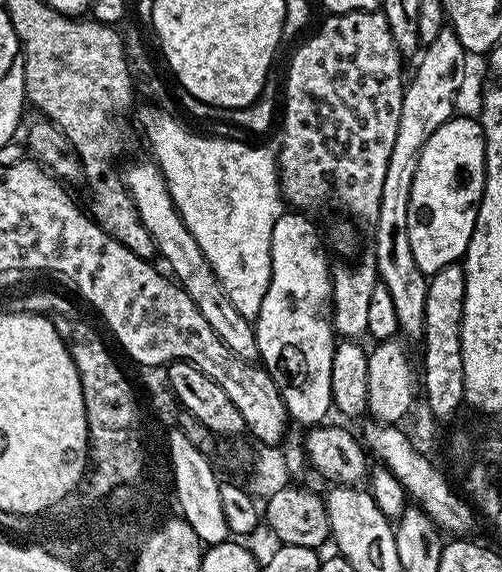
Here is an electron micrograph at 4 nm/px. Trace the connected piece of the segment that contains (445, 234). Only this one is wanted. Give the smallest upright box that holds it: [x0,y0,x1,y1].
[408,117,484,276]

